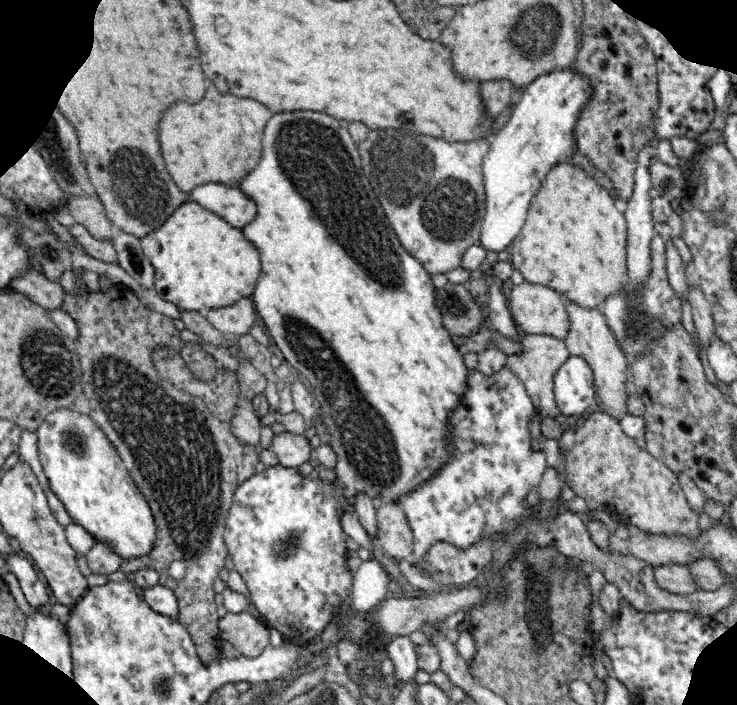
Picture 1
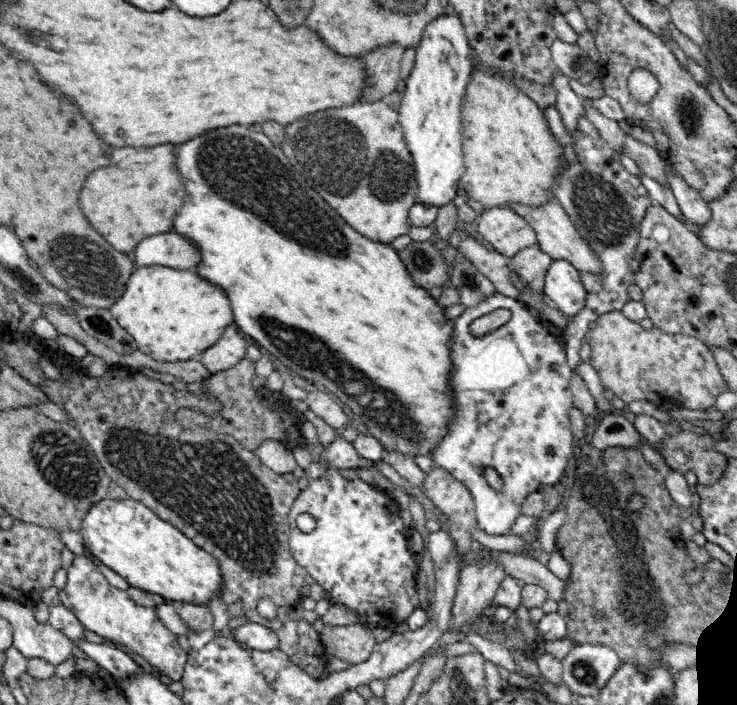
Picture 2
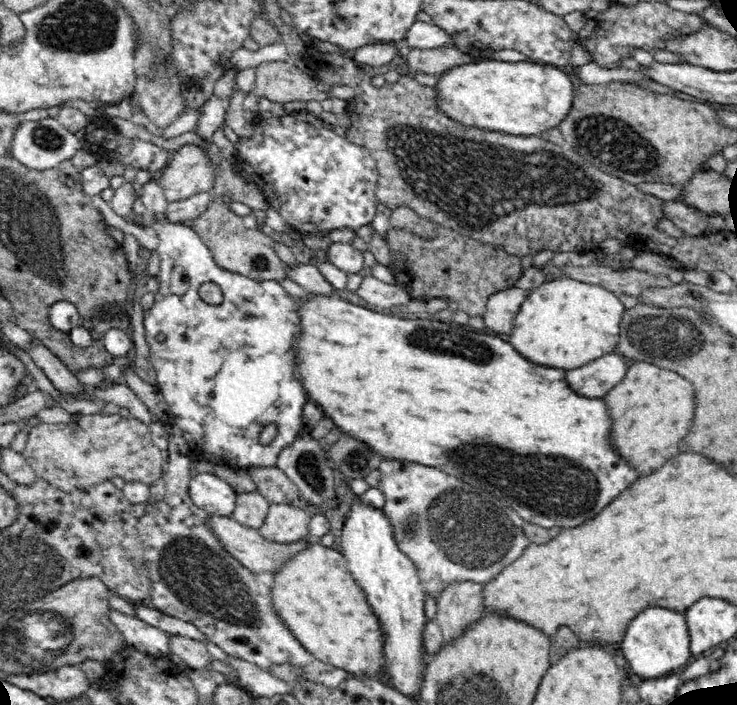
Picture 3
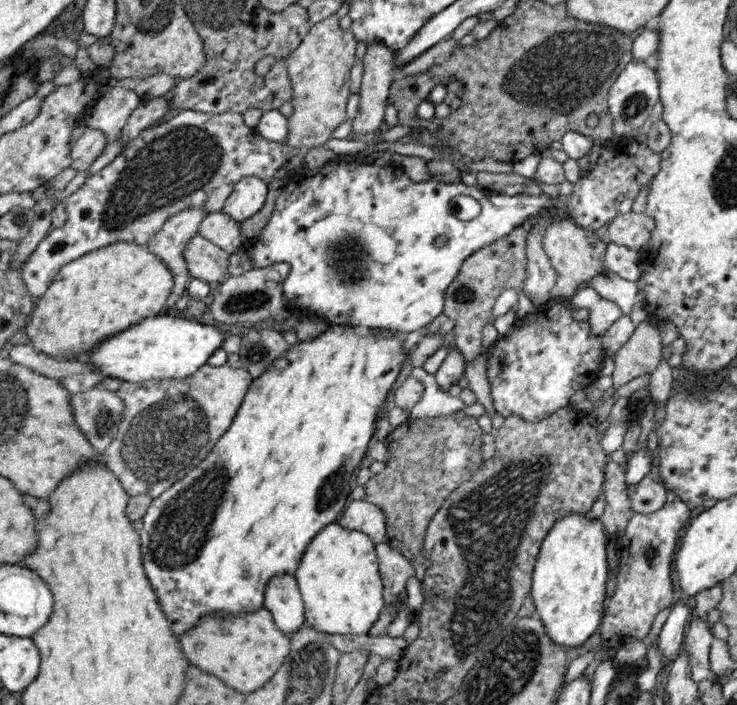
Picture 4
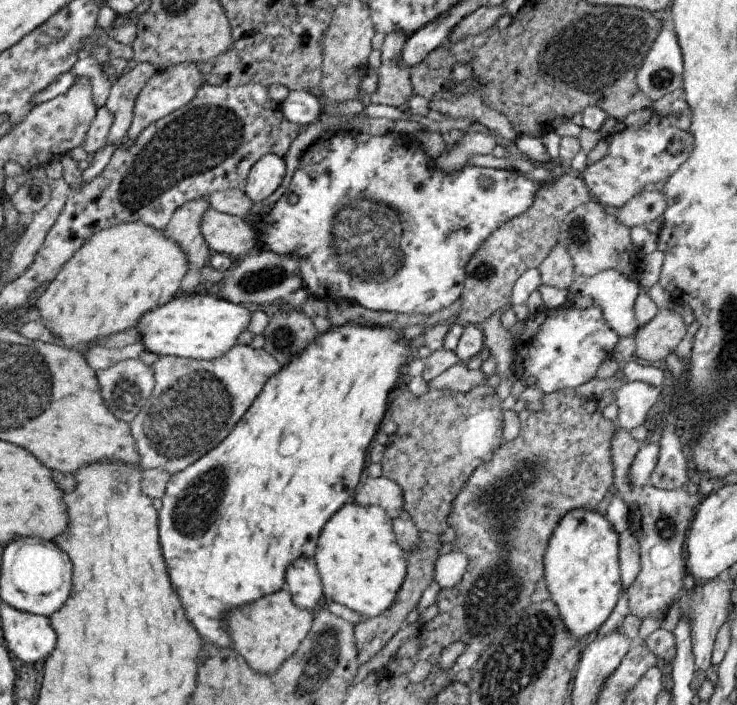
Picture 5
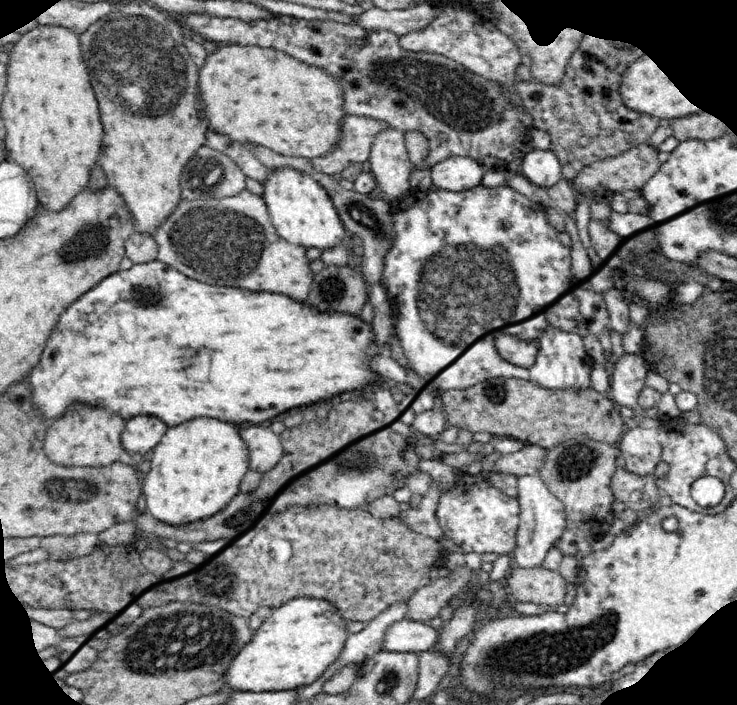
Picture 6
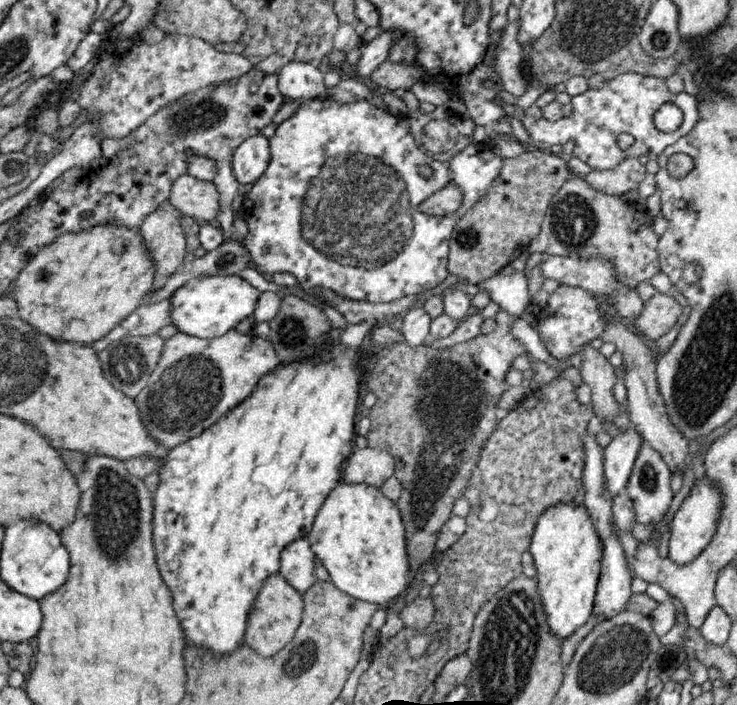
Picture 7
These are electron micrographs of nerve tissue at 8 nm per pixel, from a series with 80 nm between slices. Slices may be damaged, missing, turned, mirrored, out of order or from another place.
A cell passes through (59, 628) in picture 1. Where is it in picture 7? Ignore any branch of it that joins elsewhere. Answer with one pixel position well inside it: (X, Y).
(693, 527)

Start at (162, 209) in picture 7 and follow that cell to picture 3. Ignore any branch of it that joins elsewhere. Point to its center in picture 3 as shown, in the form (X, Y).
(248, 546)

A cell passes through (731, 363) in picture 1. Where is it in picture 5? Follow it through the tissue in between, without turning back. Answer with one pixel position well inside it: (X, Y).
(122, 98)

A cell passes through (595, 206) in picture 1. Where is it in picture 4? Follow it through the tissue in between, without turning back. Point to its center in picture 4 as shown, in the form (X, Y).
(105, 292)

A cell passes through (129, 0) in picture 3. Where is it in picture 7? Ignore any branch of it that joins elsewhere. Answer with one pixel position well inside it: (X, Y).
(628, 175)

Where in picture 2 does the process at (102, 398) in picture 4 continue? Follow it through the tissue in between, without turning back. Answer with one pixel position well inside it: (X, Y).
(382, 67)

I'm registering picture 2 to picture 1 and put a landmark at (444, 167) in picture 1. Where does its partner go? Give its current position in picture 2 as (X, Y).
(367, 135)

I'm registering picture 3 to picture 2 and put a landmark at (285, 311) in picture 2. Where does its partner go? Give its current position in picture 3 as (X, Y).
(459, 368)

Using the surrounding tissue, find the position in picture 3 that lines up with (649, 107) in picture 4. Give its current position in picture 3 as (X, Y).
(39, 123)

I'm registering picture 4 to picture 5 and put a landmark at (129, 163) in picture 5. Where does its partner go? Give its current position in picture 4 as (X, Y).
(107, 189)

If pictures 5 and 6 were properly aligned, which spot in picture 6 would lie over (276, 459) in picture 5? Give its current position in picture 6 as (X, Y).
(232, 339)

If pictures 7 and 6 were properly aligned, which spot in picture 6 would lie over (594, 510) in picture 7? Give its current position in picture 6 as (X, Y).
(338, 642)

